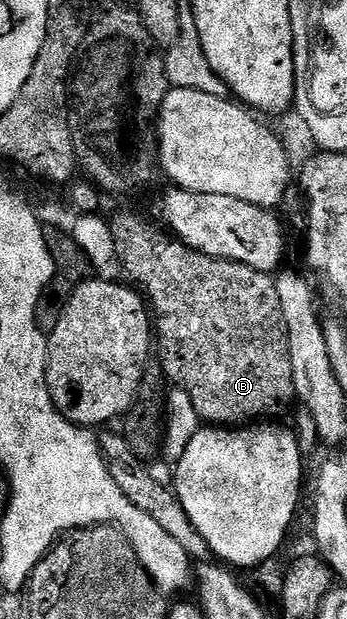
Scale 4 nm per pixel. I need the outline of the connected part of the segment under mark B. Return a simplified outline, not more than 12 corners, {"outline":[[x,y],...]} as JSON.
{"outline":[[121,215],[116,262],[202,424],[295,396],[276,278]]}

